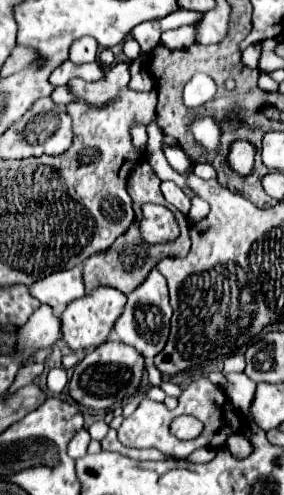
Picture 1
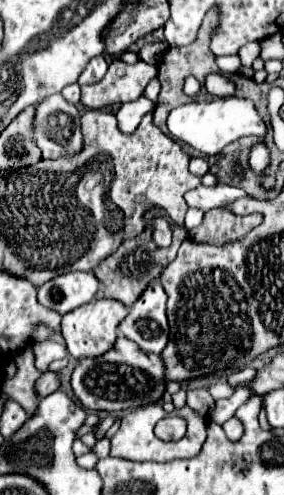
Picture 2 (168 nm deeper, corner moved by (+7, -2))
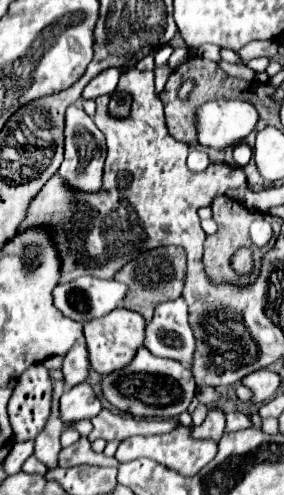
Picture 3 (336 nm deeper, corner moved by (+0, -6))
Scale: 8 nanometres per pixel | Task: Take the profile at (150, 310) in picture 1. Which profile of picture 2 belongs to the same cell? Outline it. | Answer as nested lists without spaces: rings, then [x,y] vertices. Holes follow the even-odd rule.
[[[155,280],[131,306],[129,316],[121,322],[121,334],[135,342],[145,352],[161,354],[169,342],[169,324],[165,316],[167,294],[159,280]]]

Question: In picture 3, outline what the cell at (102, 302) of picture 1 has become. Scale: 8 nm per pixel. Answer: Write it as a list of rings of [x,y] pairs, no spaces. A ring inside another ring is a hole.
[[[116,308],[108,316],[102,316],[100,320],[84,322],[84,340],[86,340],[86,348],[88,348],[90,366],[98,374],[110,374],[114,370],[120,370],[124,364],[128,364],[134,358],[136,350],[142,346],[144,318],[132,310]]]

